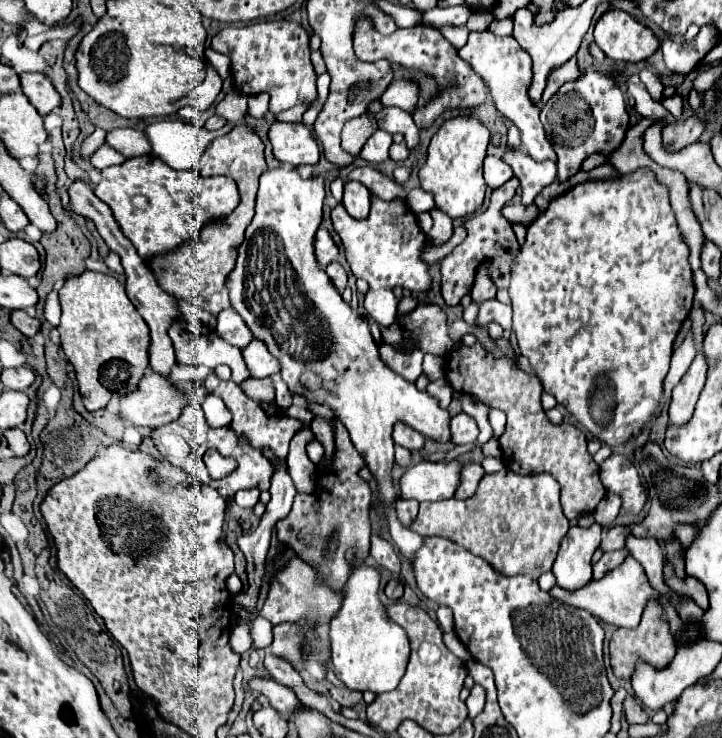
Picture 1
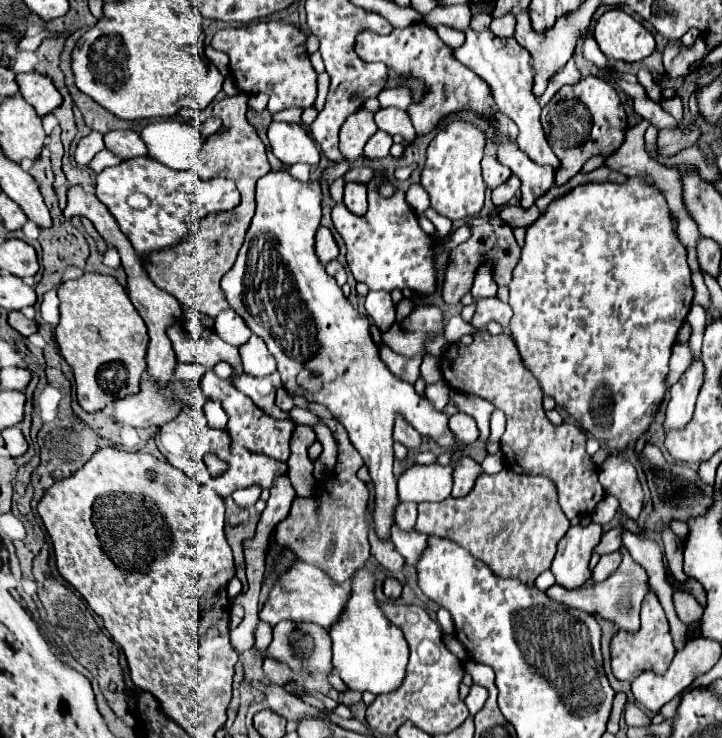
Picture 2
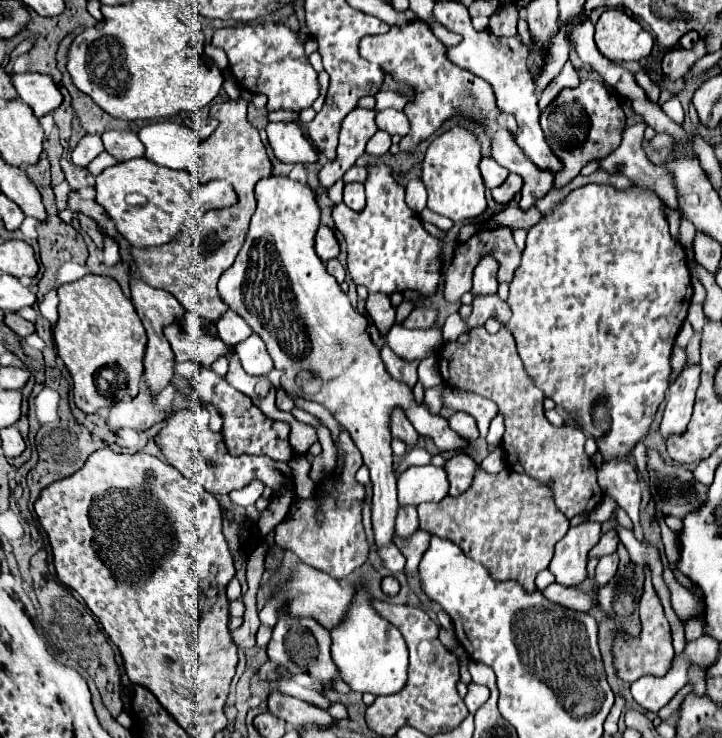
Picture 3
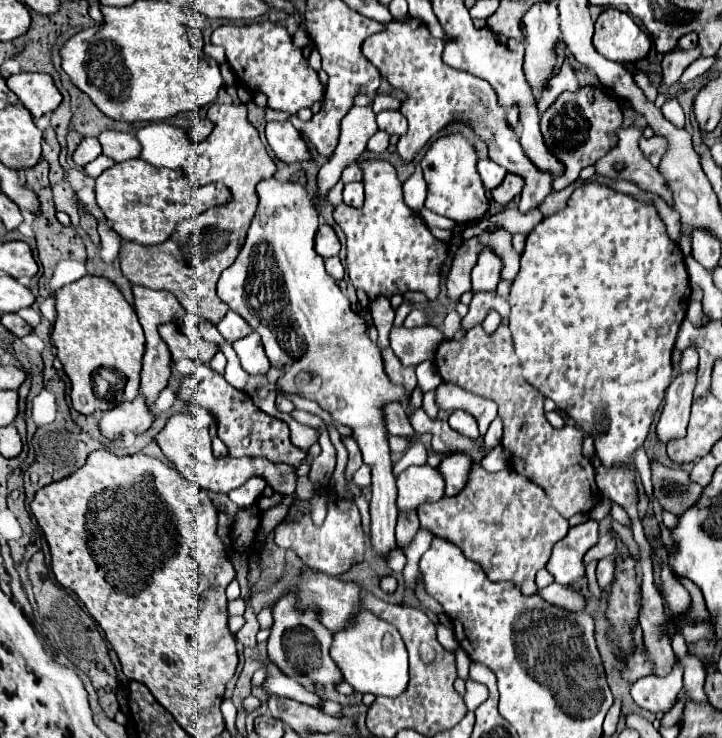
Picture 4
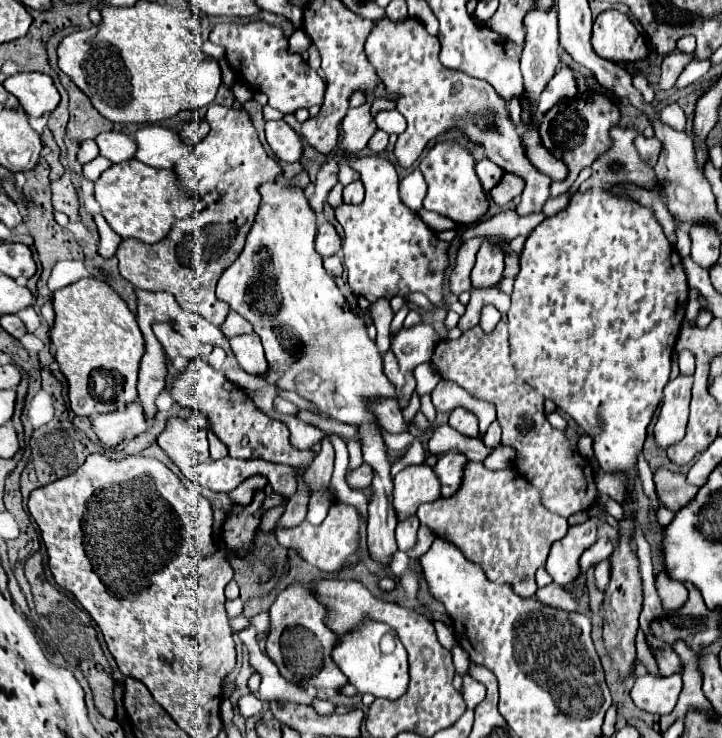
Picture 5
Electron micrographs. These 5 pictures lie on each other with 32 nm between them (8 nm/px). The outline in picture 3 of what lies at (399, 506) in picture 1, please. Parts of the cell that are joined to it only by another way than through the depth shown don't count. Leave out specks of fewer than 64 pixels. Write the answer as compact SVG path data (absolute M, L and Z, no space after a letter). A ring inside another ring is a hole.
M398 508L398 516L396 516L396 534L398 534L402 540L406 540L406 538L410 538L416 530L418 530L416 508Z

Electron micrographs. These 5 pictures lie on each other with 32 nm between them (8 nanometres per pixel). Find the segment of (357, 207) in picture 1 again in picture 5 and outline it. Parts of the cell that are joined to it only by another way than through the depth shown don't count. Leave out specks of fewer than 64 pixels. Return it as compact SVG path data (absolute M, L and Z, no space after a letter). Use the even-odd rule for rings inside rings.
M356 180L344 188L344 204L360 204L360 200L364 200L364 184Z

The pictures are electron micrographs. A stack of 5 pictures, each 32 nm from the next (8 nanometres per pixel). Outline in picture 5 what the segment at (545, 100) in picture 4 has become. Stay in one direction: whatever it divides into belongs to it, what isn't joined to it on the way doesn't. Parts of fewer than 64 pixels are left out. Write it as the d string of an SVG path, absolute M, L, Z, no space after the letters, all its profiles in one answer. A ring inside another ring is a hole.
M560 66L556 76L548 82L548 88L540 94L538 102L538 114L546 114L552 106L556 106L562 98L574 98L576 96L576 82L572 76L572 70L568 66Z

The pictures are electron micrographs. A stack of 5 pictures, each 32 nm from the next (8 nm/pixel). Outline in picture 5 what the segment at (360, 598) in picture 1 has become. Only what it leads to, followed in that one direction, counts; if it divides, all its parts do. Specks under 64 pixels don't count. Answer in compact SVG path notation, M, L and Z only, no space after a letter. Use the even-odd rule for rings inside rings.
M368 622L364 624L364 628L360 628L360 632L352 636L340 636L340 642L332 650L332 658L338 664L338 668L346 674L348 682L358 688L358 692L372 694L376 698L398 700L408 690L408 654L400 640L396 640L396 650L392 654L382 654L380 638L386 632L392 632L390 628L386 628L386 624Z

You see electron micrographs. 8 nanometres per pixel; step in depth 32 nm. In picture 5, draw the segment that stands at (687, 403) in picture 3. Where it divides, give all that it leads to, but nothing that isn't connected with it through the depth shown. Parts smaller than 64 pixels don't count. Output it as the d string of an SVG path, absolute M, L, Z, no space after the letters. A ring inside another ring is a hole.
M678 376L670 380L664 388L664 400L660 404L660 414L654 426L654 440L664 450L684 438L684 428L688 422L690 388L692 376Z

